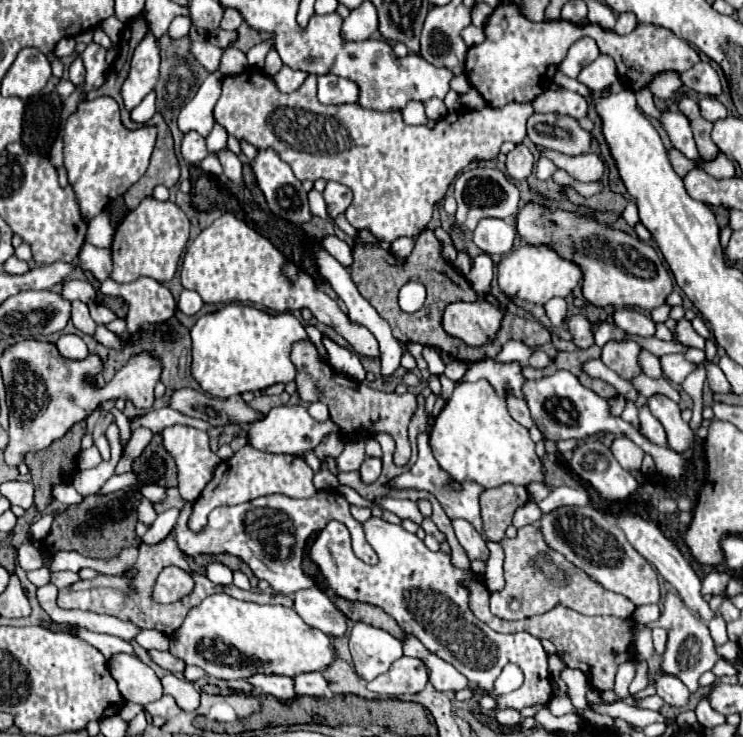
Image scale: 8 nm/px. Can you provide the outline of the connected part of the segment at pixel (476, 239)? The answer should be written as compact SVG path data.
M493 217L481 219L477 229L473 231L473 243L489 255L505 257L507 253L511 253L513 241L515 241L515 227L503 219Z

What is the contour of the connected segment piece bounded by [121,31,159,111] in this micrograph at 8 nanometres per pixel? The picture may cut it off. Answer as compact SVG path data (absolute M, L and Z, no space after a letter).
M147 31L147 37L137 45L133 59L131 59L131 71L129 77L123 83L123 101L125 107L131 111L141 103L141 99L153 91L155 83L159 79L159 45L151 31Z

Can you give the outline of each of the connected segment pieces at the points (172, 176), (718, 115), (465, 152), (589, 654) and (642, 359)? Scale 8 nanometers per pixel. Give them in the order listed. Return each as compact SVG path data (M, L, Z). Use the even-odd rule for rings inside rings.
M155 113L149 123L159 127L157 145L155 145L147 173L135 185L131 185L131 189L123 195L127 209L135 209L145 197L149 197L153 193L153 189L157 185L173 187L179 181L179 163L177 163L177 157L173 151L173 137L171 137L171 131L169 131L163 115Z
M703 97L699 101L699 109L701 109L701 117L707 121L717 121L727 117L727 109L715 97Z
M247 69L239 75L223 79L223 93L215 105L215 121L221 123L227 133L237 139L247 139L255 147L271 147L287 161L297 179L325 179L339 181L353 191L353 203L345 211L347 221L355 229L367 229L381 241L395 241L399 235L417 237L431 221L433 207L445 197L453 179L467 169L473 161L493 161L499 155L503 141L522 143L527 135L526 123L533 113L531 103L509 103L503 109L481 109L481 111L453 111L439 119L433 129L427 125L407 125L401 113L375 113L363 109L359 103L347 105L323 105L317 101L317 77L309 75L305 83L285 95L271 79L259 69Z
M473 581L469 587L471 587L469 607L477 615L477 619L487 623L497 633L515 633L521 629L521 631L529 631L531 635L535 635L539 639L551 639L557 647L559 657L567 663L567 667L581 669L585 675L591 675L591 669L593 669L593 677L587 677L587 679L597 691L611 689L619 663L633 657L633 635L631 635L631 627L635 625L633 619L587 617L573 609L567 609L565 605L555 605L555 609L551 609L543 615L535 615L535 617L523 619L523 621L503 621L503 619L491 615L489 593L487 593L485 585L481 581Z
M641 351L641 355L639 355L639 363L641 363L641 367L643 367L643 371L661 371L661 365L659 365L659 357L655 357L653 353L649 353L649 351Z

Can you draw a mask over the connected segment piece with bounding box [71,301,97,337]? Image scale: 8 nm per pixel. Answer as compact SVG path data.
M75 301L75 315L73 315L71 319L73 319L75 327L77 327L77 329L81 329L83 333L87 333L89 337L93 337L93 335L95 335L97 325L95 325L95 321L89 317L89 311L87 311L87 305L85 305L85 303Z

